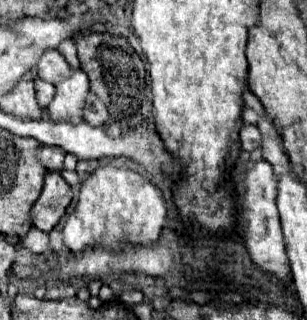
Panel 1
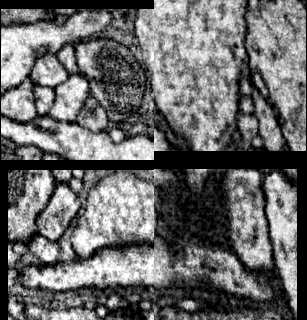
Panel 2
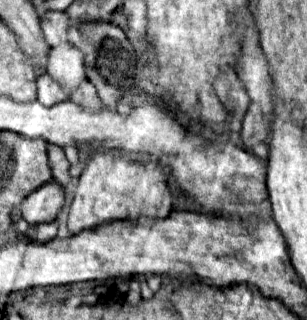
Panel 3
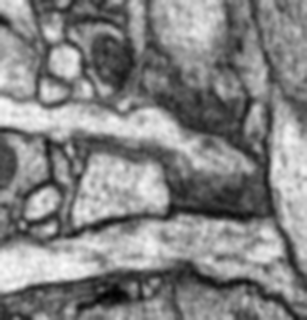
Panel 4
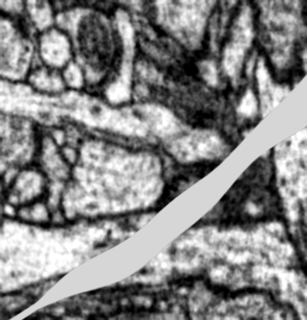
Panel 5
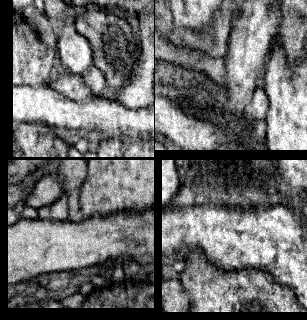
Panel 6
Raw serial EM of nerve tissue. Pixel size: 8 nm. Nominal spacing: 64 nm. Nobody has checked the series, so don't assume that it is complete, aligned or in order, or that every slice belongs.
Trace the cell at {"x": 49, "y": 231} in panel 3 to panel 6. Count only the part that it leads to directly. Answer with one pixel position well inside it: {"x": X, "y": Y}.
{"x": 58, "y": 211}

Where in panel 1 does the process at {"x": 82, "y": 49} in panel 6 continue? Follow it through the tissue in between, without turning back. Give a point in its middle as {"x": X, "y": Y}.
{"x": 67, "y": 108}

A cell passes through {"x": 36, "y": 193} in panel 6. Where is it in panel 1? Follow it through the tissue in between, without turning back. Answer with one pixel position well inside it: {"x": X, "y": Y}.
{"x": 57, "y": 195}

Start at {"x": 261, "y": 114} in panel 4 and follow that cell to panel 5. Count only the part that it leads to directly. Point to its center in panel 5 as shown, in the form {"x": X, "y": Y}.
{"x": 246, "y": 112}

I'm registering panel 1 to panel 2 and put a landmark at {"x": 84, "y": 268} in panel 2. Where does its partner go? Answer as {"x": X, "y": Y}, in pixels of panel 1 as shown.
{"x": 76, "y": 259}

